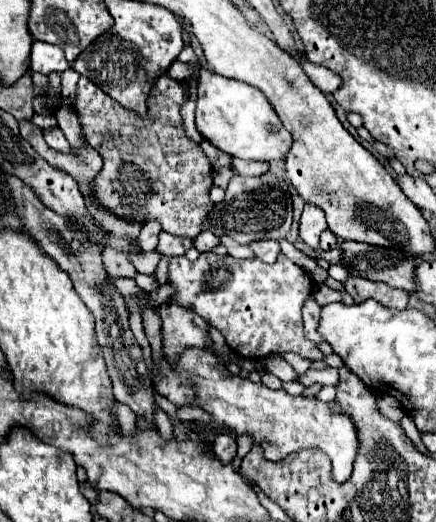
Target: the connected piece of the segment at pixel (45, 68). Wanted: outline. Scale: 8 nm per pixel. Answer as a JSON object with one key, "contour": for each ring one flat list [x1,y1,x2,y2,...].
{"contour":[[34,41,32,53,30,53,30,69,40,71,48,75,50,71,64,71,68,69,68,61,64,57,64,51,58,45]]}

